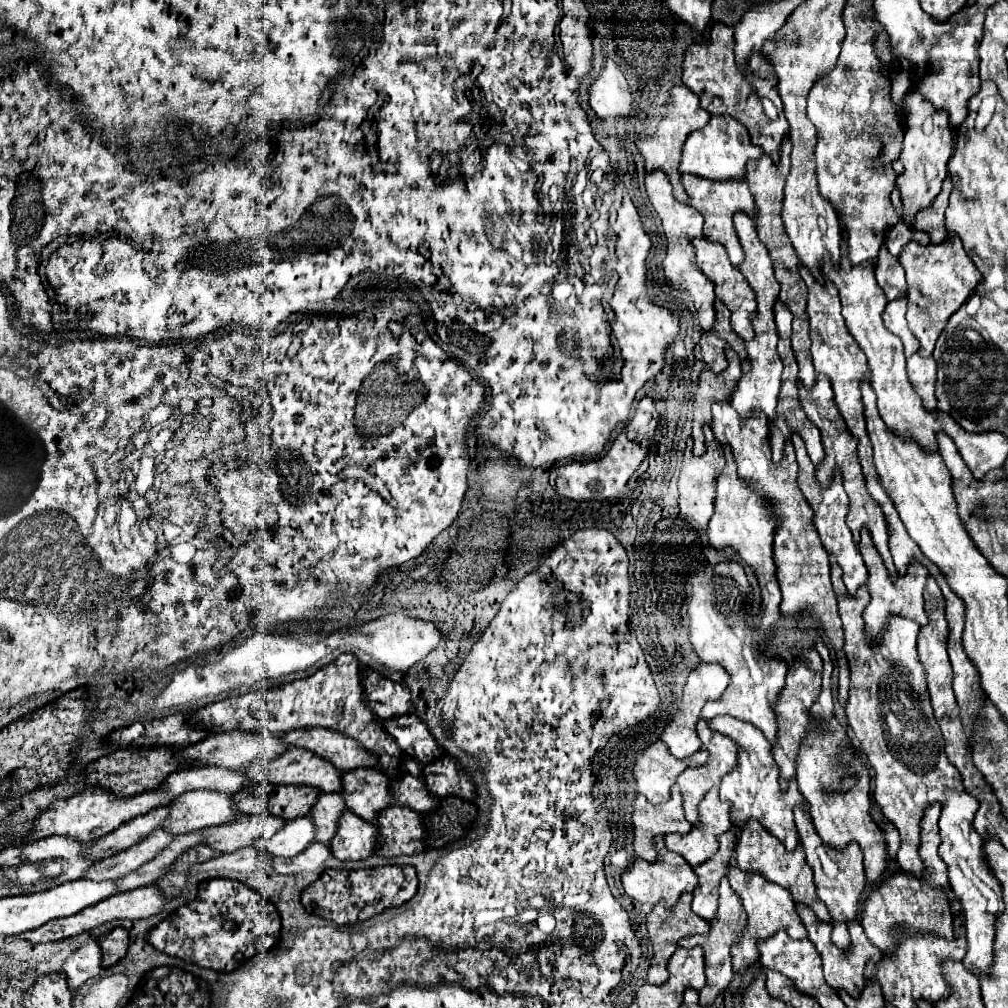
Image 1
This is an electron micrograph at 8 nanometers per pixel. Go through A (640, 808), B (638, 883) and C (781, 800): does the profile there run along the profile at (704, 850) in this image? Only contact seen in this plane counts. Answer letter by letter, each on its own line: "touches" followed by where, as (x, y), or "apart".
A: touches (677, 832)
B: touches (676, 852)
C: touches (725, 801)

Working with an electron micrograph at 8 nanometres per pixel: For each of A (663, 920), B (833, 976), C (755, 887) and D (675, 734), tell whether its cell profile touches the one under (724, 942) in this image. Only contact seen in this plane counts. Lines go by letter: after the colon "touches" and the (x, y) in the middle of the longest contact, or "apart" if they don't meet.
A: touches (708, 930)
B: apart
C: touches (741, 926)
D: apart

